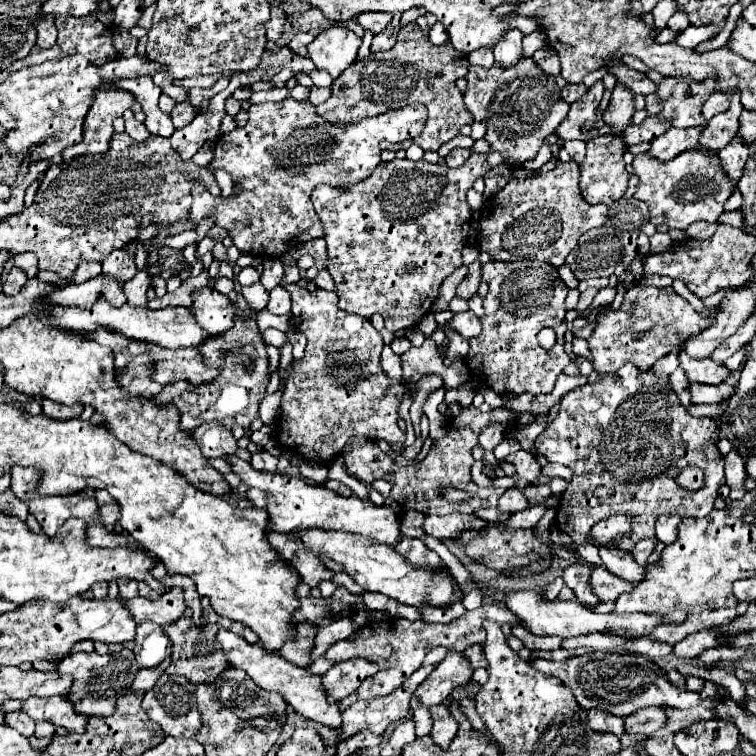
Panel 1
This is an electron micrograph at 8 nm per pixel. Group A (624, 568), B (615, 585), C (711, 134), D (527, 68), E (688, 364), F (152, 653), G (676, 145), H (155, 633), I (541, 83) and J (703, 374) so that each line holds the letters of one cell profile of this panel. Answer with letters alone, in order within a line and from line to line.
A
B
C
D I
E J
F H
G

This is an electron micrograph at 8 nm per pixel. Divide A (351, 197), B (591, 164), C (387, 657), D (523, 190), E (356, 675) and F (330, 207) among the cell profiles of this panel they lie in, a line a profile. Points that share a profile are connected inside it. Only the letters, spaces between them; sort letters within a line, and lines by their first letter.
A F
B
C
D
E

